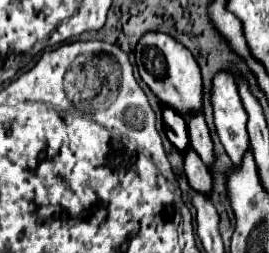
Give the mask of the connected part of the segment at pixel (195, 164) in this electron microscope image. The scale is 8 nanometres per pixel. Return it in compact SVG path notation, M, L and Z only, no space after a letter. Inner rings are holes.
M191 147L183 153L183 165L185 165L185 175L189 179L189 185L193 189L207 189L207 193L211 193L209 169Z

